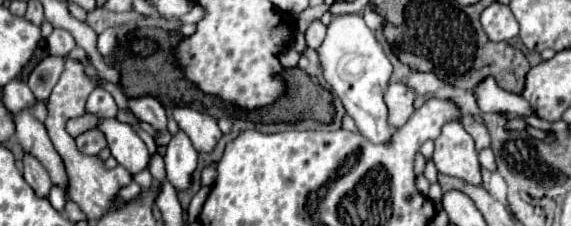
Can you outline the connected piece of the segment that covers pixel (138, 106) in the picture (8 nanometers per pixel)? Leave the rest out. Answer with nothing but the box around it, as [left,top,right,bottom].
[128,96,166,130]

